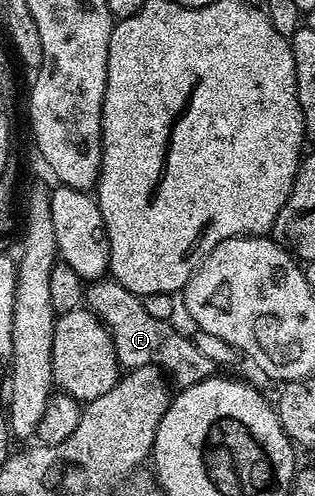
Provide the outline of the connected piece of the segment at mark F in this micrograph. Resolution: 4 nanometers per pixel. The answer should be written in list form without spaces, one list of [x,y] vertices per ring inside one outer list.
[[[108,277],[89,282],[84,288],[82,303],[100,318],[112,335],[116,360],[120,362],[121,368],[158,367],[180,389],[198,385],[217,374],[218,365],[210,361],[210,357],[205,357],[189,336],[187,339],[182,332],[175,331],[169,320],[150,317],[144,308],[143,298],[130,293],[121,283]]]

